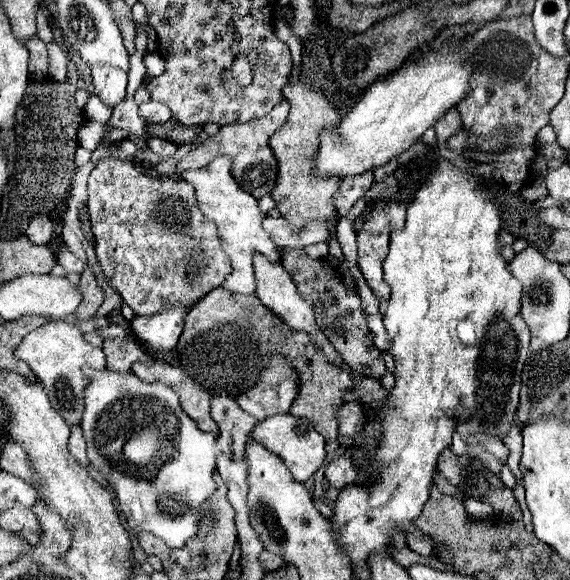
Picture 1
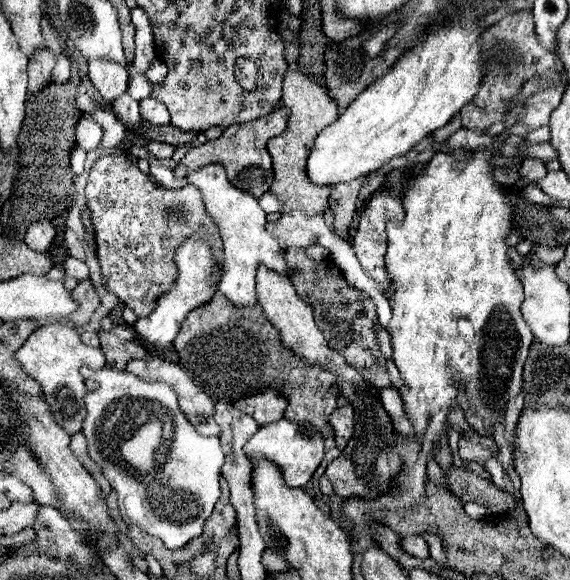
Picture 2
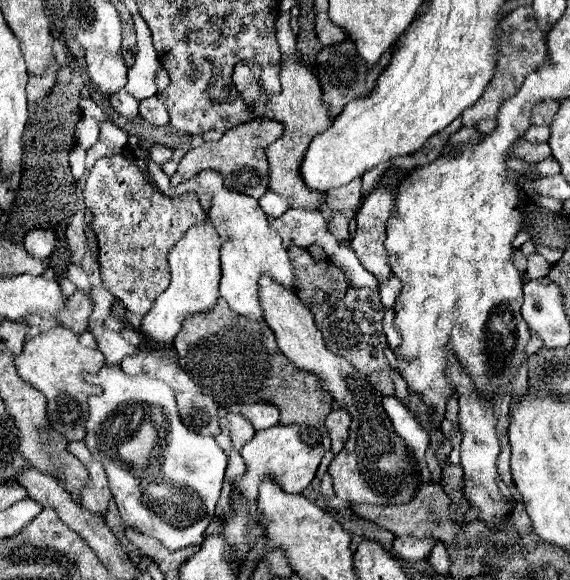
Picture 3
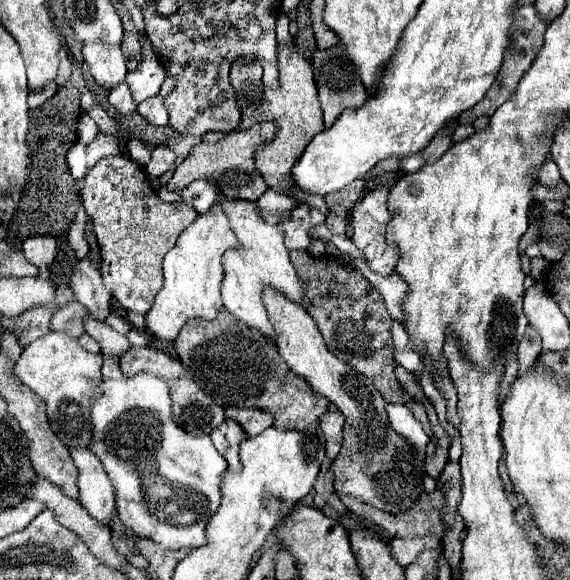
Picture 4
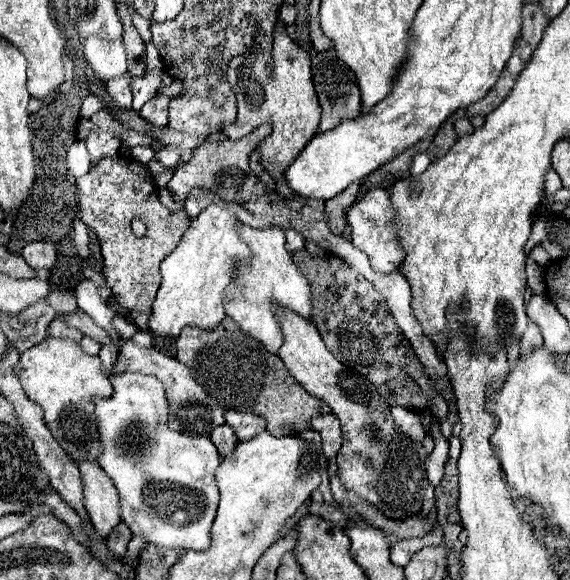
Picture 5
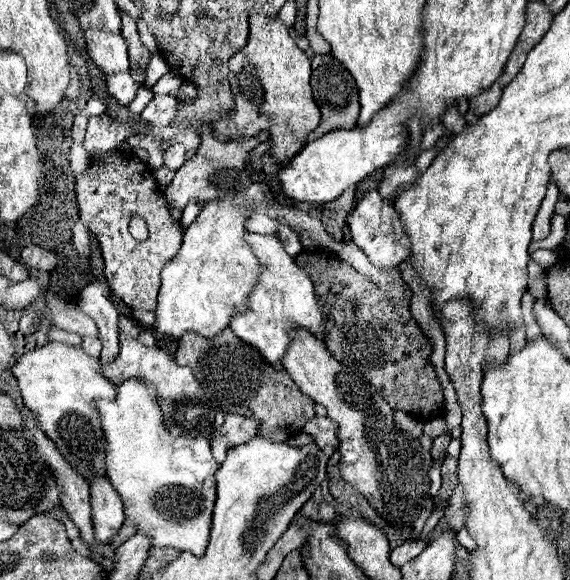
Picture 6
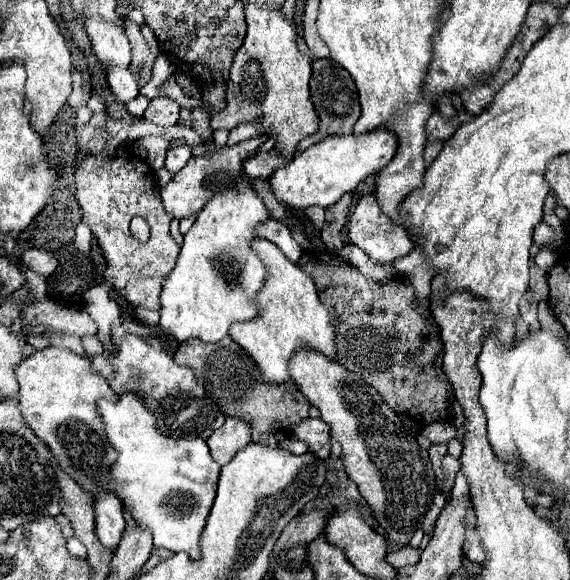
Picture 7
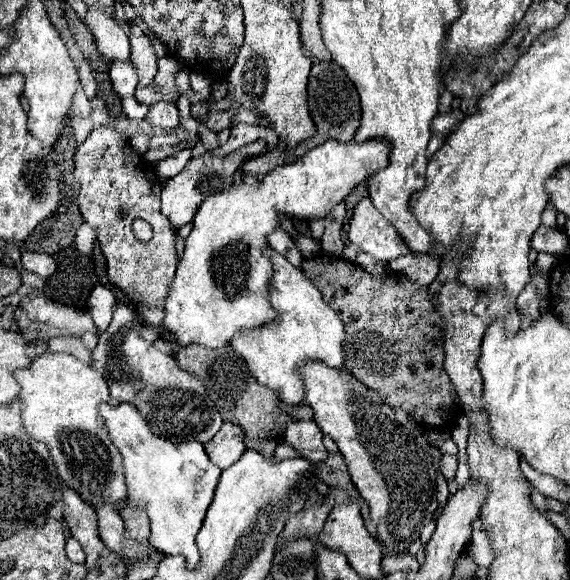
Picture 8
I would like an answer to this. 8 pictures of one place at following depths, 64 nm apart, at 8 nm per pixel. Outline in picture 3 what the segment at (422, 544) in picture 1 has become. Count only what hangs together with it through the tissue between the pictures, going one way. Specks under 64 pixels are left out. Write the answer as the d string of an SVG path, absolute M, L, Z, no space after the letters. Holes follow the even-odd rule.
M396 538L394 540L394 552L410 564L428 558L430 550L432 550L430 538L422 538L422 540L418 540L418 538Z

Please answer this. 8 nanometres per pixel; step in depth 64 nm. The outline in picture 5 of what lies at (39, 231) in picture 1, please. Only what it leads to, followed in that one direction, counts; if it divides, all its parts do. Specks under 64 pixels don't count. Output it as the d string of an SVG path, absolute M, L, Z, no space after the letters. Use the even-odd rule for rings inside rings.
M30 242L22 250L24 260L32 268L52 268L56 262L56 246L54 242Z

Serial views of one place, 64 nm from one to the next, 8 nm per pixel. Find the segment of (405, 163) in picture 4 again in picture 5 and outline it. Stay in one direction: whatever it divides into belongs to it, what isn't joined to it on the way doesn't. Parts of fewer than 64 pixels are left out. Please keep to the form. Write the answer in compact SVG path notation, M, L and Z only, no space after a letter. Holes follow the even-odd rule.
M418 153L413 157L408 171L413 176L419 175L426 170L430 163L431 160L426 153Z

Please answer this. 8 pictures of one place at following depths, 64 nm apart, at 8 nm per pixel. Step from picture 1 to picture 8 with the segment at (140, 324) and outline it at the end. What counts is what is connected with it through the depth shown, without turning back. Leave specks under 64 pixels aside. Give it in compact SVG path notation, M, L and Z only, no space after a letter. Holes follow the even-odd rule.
M384 138L360 144L326 140L308 150L294 164L272 170L258 188L242 184L208 196L194 216L194 228L186 238L184 254L168 288L164 328L170 330L182 346L194 342L206 348L220 348L230 344L236 330L258 328L276 320L268 304L272 266L262 256L262 244L268 244L266 234L280 226L280 214L298 220L324 218L358 182L388 166L390 148L390 142Z

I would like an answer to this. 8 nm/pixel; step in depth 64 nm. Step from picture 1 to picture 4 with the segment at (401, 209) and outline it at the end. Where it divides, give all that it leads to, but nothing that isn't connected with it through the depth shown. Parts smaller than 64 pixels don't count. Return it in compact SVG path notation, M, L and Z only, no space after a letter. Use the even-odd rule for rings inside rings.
M378 188L362 198L354 206L354 244L364 256L370 270L380 276L390 276L398 262L398 252L386 244L386 227L390 222L390 210L386 206L388 190Z

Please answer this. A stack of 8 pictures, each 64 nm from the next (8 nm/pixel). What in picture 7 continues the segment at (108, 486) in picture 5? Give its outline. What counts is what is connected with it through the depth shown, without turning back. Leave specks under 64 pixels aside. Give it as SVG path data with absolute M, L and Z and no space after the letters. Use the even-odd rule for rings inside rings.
M100 490L94 498L94 516L96 516L96 536L106 546L116 550L120 536L124 532L122 502L114 492Z

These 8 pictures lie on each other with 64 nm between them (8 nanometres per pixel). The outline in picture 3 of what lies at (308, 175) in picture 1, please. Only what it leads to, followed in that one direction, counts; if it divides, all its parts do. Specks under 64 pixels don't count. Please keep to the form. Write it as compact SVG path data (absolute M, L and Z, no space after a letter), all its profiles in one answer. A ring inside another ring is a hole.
M284 58L282 72L280 72L282 92L278 96L266 98L264 90L260 88L260 68L258 66L236 66L234 68L234 84L240 90L242 98L254 110L256 118L270 118L280 120L284 124L284 134L266 148L266 158L270 164L270 190L284 196L290 202L290 208L304 208L304 210L320 210L326 202L326 192L312 190L304 184L300 166L304 154L316 134L332 124L332 116L328 116L328 106L322 102L322 88L316 76L296 60ZM260 98L260 100L258 100Z

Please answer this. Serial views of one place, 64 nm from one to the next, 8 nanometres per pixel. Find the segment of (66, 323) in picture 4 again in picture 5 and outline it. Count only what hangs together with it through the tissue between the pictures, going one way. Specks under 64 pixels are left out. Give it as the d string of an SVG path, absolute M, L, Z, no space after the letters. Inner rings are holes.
M58 316L58 318L54 318L54 320L50 322L48 334L50 334L50 336L58 336L58 338L70 338L70 340L74 340L74 342L80 342L82 336L84 336L80 330L70 328L70 326L66 324L64 316Z

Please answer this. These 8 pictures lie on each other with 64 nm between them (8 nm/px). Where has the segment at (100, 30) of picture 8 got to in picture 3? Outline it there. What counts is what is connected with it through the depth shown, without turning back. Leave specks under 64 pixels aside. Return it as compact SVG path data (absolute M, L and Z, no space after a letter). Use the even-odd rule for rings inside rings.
M86 52L88 74L92 82L104 96L116 94L126 86L126 70L128 66L120 56L110 56L106 52Z

